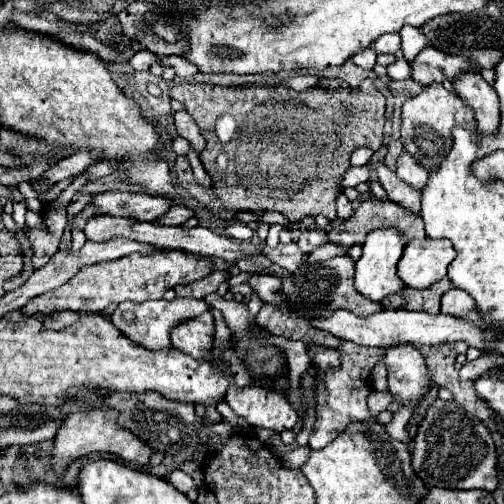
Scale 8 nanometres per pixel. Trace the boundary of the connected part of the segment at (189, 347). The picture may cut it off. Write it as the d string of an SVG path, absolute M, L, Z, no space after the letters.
M204 312L198 318L190 318L176 326L170 338L176 350L206 360L214 344L214 316L210 316L210 312Z

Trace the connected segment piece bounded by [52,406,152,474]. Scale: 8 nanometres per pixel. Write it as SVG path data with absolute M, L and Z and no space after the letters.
M94 406L88 412L74 412L70 414L64 424L60 426L56 438L54 438L54 470L56 474L62 474L62 470L66 468L66 464L74 458L80 456L88 456L88 454L114 454L120 456L124 462L134 464L134 466L148 466L150 462L150 454L152 450L146 448L146 444L142 444L142 440L138 440L138 436L132 436L130 430L122 428L118 424L118 412L114 412L114 408L106 408L106 406Z

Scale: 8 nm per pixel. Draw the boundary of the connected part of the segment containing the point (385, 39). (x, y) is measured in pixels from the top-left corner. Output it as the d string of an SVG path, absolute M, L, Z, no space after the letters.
M390 32L390 34L386 34L386 36L380 36L380 38L372 44L372 48L374 48L376 52L394 54L394 52L400 48L400 34L398 34L398 32Z

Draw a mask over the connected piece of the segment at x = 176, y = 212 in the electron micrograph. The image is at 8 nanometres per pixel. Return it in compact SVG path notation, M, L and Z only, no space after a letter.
M172 204L172 208L166 212L166 216L162 216L158 222L166 224L166 226L182 226L192 216L194 216L194 208L184 206L184 204Z

